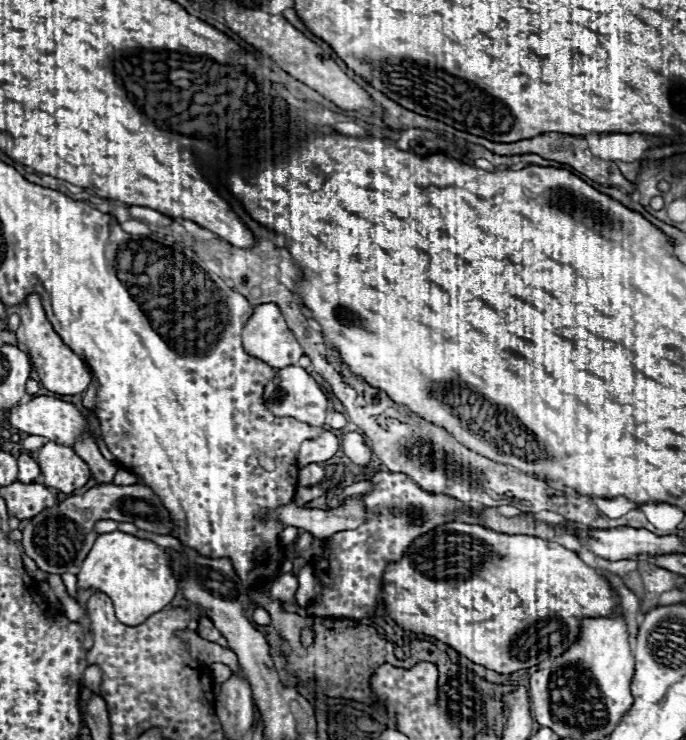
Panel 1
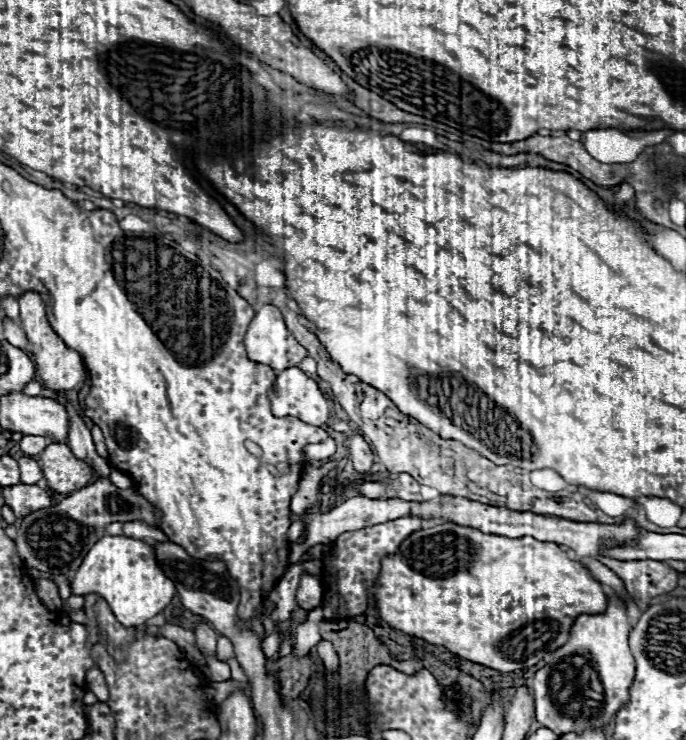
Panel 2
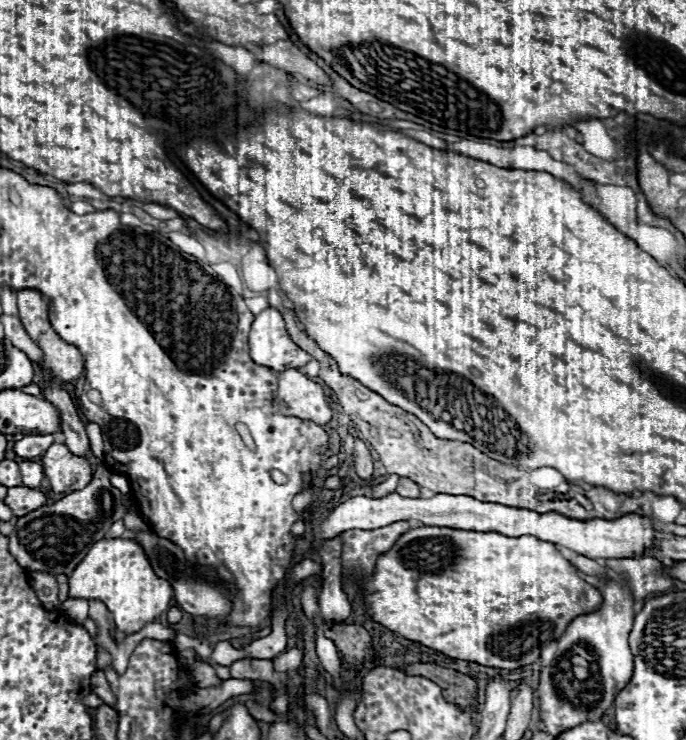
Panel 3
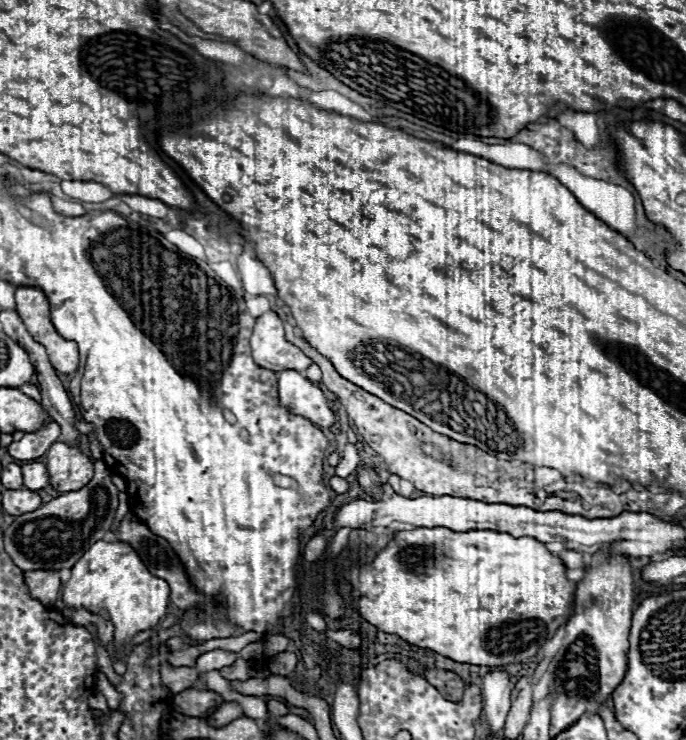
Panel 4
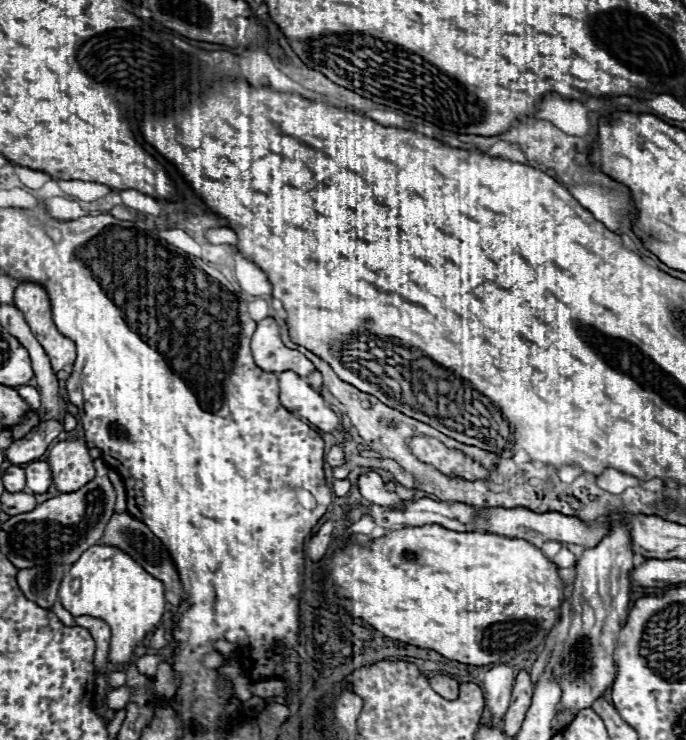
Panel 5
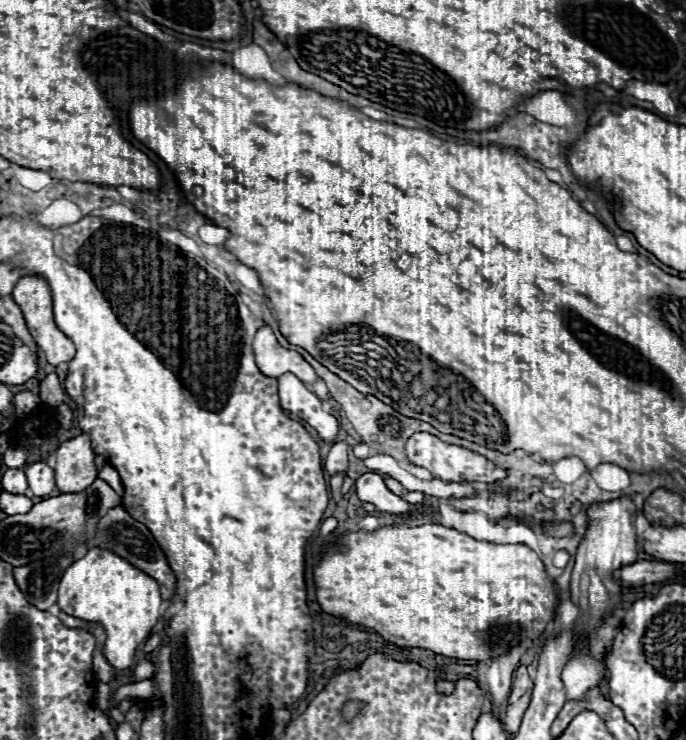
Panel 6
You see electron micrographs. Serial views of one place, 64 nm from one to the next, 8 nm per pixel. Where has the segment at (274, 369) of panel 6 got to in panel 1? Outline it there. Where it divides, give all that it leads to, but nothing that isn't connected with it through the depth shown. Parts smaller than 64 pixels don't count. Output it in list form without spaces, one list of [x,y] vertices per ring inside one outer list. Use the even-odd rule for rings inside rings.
[[[258,304],[254,308],[254,314],[248,318],[248,322],[244,324],[242,328],[242,344],[244,344],[244,350],[260,360],[264,360],[266,364],[270,364],[272,368],[284,368],[284,366],[290,366],[290,364],[298,364],[300,356],[304,354],[300,344],[296,342],[294,334],[290,332],[290,328],[286,326],[280,310],[276,304]]]

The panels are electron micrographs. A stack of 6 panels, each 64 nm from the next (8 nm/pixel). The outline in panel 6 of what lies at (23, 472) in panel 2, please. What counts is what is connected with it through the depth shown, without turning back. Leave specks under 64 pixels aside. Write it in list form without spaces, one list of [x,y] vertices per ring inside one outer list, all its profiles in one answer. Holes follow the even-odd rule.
[[[34,462],[24,468],[30,492],[34,496],[46,496],[54,490],[54,470],[46,462]]]

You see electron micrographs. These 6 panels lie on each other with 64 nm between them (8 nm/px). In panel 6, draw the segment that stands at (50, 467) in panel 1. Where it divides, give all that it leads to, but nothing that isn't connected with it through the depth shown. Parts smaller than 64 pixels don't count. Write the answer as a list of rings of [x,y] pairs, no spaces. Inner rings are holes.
[[[86,434],[62,442],[54,452],[54,474],[60,492],[82,492],[96,480],[94,450]]]

